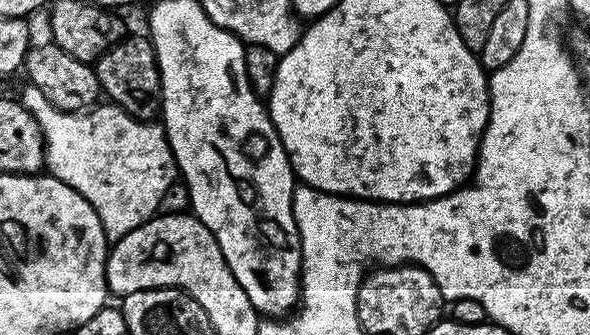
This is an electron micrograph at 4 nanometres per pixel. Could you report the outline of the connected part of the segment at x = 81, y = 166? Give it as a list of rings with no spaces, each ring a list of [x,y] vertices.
[[[31,86],[25,89],[24,93],[19,93],[18,99],[24,109],[40,123],[47,171],[66,182],[66,186],[78,190],[90,202],[103,224],[103,232],[109,243],[116,243],[159,211],[160,202],[178,178],[176,159],[173,158],[168,136],[161,123],[136,120],[129,112],[111,102],[97,103],[83,112],[63,112],[61,108],[46,102],[42,90]]]

